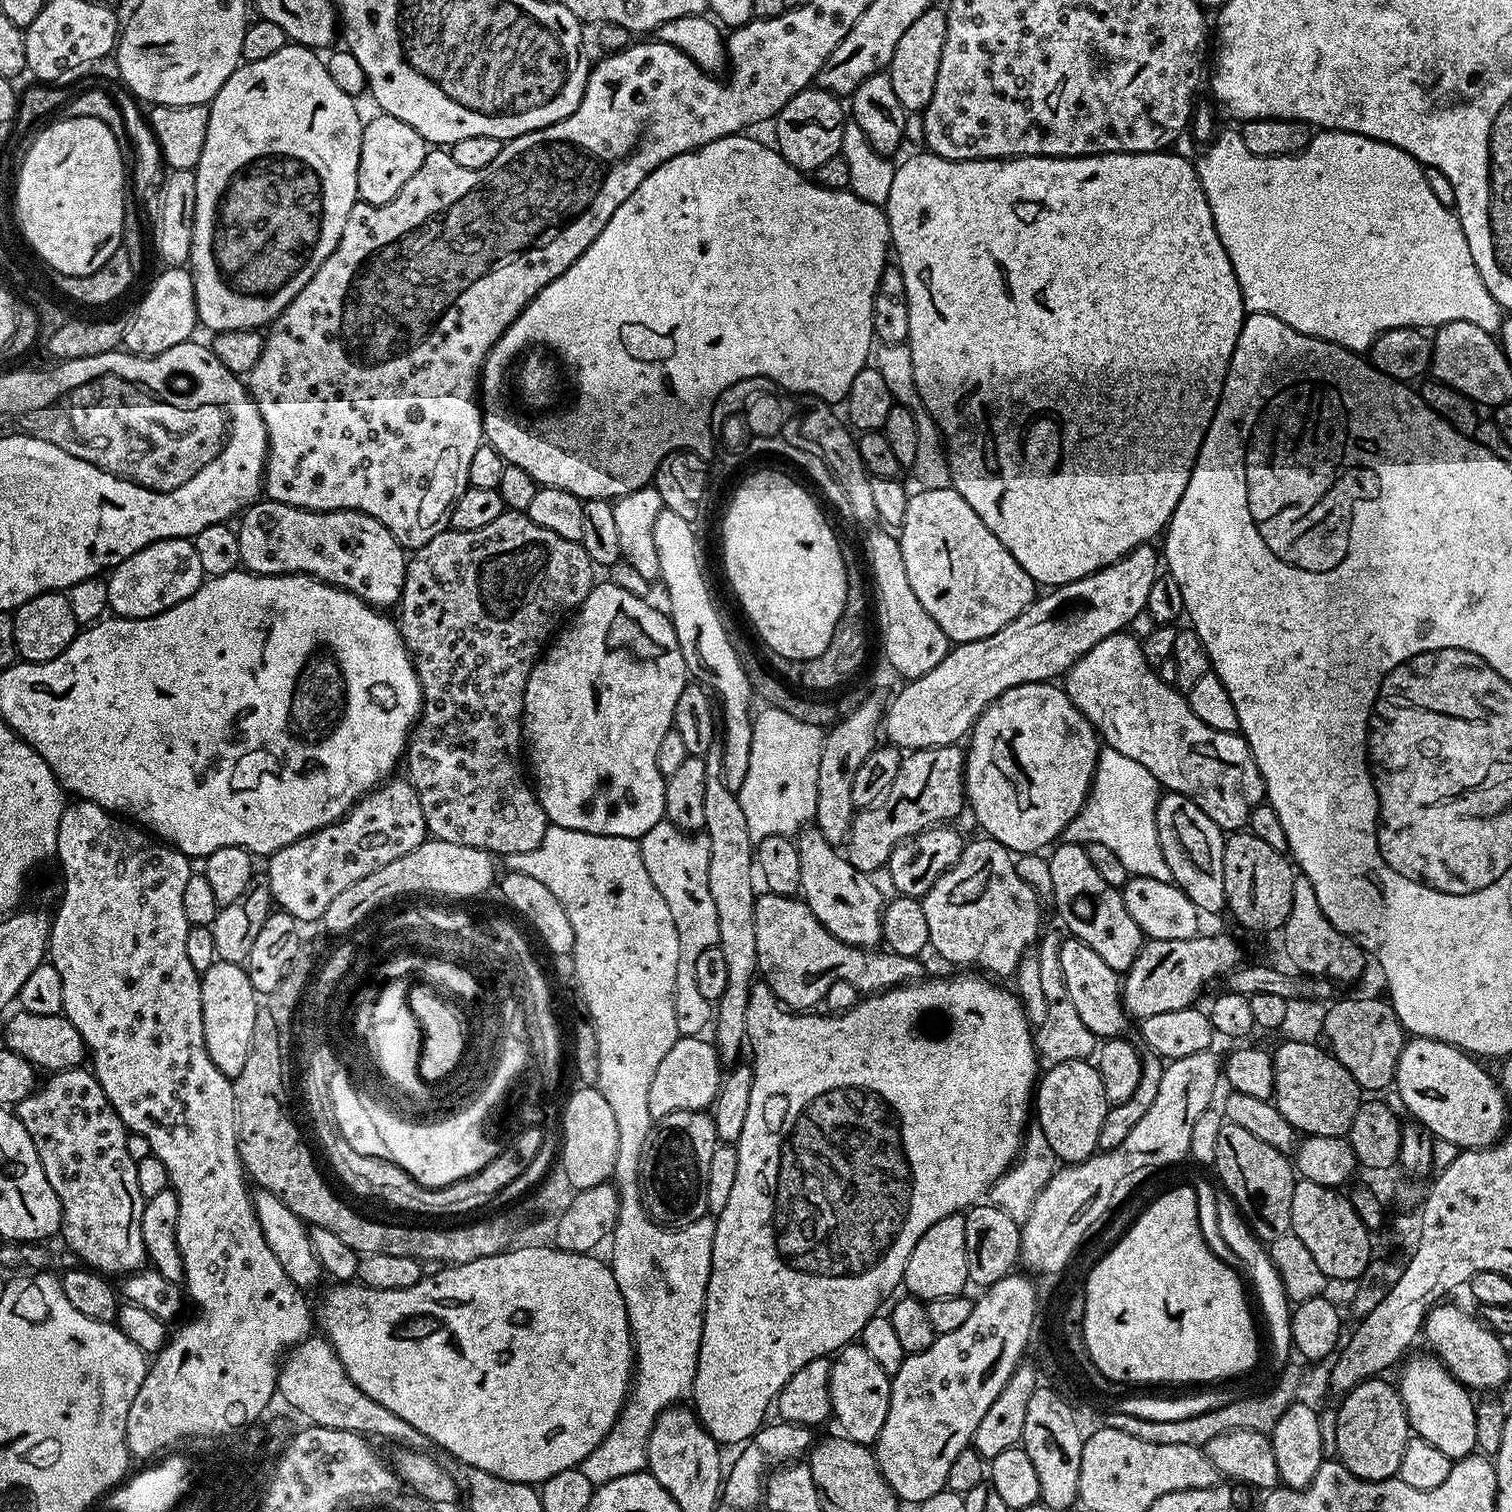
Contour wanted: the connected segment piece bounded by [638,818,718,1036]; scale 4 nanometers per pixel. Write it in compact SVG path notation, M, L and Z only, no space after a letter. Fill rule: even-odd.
M668 819L657 822L646 830L639 841L642 862L646 866L646 874L650 874L650 882L658 886L658 894L666 898L666 906L670 906L670 915L674 918L674 926L678 930L678 974L674 978L674 1018L678 1021L681 1036L700 1036L703 1028L713 1023L713 1001L702 998L698 991L698 982L694 975L694 965L705 950L718 945L718 910L714 910L714 898L710 898L710 842L703 834L689 834L674 827Z

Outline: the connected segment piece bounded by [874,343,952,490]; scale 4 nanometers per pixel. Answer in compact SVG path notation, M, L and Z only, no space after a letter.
M907 343L880 344L874 352L874 367L878 374L886 381L893 401L906 406L914 414L914 422L918 422L918 454L914 454L914 462L910 469L911 475L916 475L916 480L921 489L942 490L952 483L948 453L945 441L942 439L940 429L933 422L931 414L924 409L922 398L918 394L918 386L914 386L914 366L910 358Z

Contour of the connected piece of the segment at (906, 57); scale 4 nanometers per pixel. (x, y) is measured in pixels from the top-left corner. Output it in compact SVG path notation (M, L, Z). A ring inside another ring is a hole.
M943 7L927 8L922 18L914 18L914 22L910 22L906 34L902 34L898 46L894 46L894 58L888 63L886 71L905 113L923 113L930 98L934 96L934 82L938 82L938 62L942 62L942 46L946 42L947 17Z

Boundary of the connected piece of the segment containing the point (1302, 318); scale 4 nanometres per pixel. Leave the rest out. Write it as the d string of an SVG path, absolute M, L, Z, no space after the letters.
M1320 130L1313 135L1308 147L1296 156L1262 158L1246 150L1246 142L1242 142L1239 131L1222 132L1205 147L1209 148L1205 150L1201 160L1195 161L1195 166L1197 174L1200 175L1200 185L1206 194L1206 202L1210 202L1210 214L1214 218L1218 238L1222 238L1222 246L1230 258L1230 266L1234 266L1234 274L1242 290L1245 313L1270 314L1286 322L1286 326L1296 332L1325 340L1357 354L1367 353L1383 332L1395 328L1435 330L1441 324L1450 322L1474 322L1474 326L1489 330L1495 327L1498 305L1490 290L1486 290L1486 282L1482 282L1482 274L1478 274L1474 258L1470 258L1470 242L1466 242L1459 216L1452 208L1438 202L1434 190L1430 190L1430 182L1426 182L1424 168L1414 157L1406 154L1406 150L1398 150L1398 146L1378 142L1362 134Z

